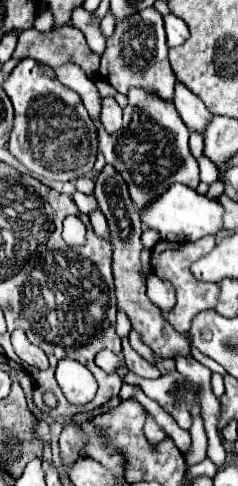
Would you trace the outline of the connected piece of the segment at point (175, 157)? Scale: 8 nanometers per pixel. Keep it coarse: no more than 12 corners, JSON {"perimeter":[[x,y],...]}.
{"perimeter":[[129,90],[99,148],[137,208],[197,188],[189,130],[169,102]]}

